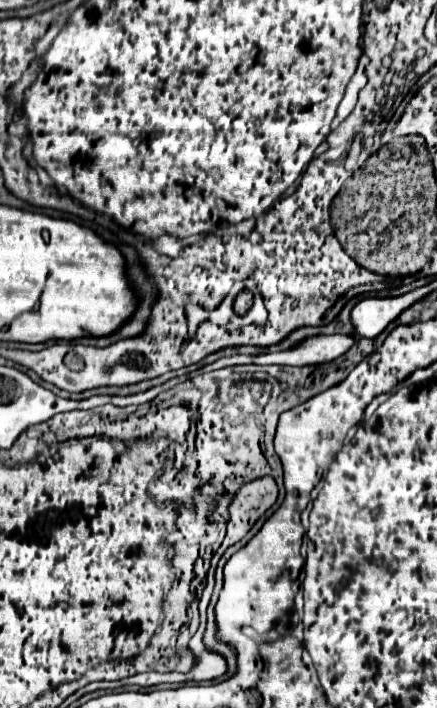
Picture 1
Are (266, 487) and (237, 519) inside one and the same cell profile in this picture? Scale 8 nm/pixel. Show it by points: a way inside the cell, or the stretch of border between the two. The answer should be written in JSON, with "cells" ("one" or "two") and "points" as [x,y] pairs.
{"cells":"one","points":[[236,518]]}

